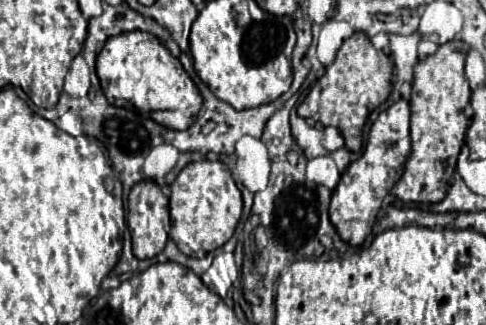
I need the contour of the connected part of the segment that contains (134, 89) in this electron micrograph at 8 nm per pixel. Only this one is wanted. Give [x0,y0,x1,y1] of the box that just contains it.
[97,31,201,129]

